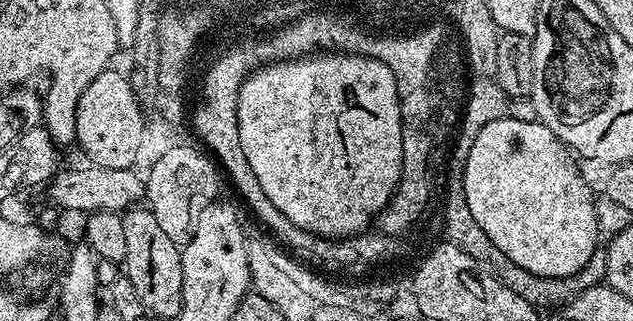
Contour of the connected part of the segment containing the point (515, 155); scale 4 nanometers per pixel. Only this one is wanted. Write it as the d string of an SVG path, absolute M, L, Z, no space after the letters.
M505 118L489 122L489 126L477 134L473 150L469 150L469 158L465 162L465 202L469 202L469 211L473 218L477 218L481 230L489 234L493 246L497 246L505 258L513 258L521 270L529 270L529 274L545 278L577 274L577 270L593 258L593 250L600 243L595 196L578 163L580 161L571 149L538 120L525 122Z

